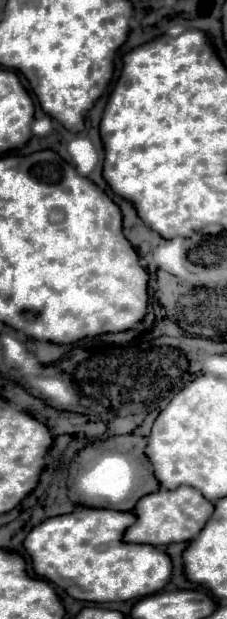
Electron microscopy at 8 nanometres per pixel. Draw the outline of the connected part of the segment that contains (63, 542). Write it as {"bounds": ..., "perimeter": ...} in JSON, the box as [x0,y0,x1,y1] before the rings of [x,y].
{"bounds":[24,506,170,602],"perimeter":[[[78,506],[70,514],[54,516],[34,526],[24,538],[32,568],[44,580],[60,586],[68,596],[84,602],[118,602],[158,592],[170,580],[170,558],[146,544],[124,544],[124,530],[134,524],[132,512]]]}

